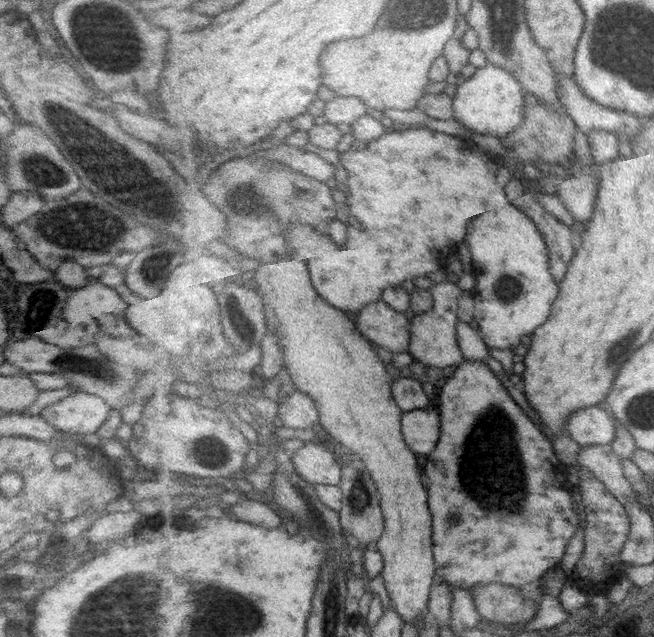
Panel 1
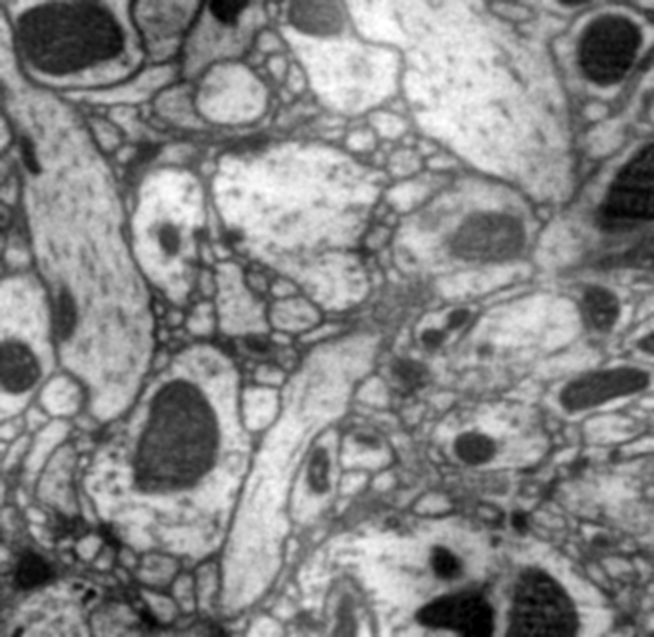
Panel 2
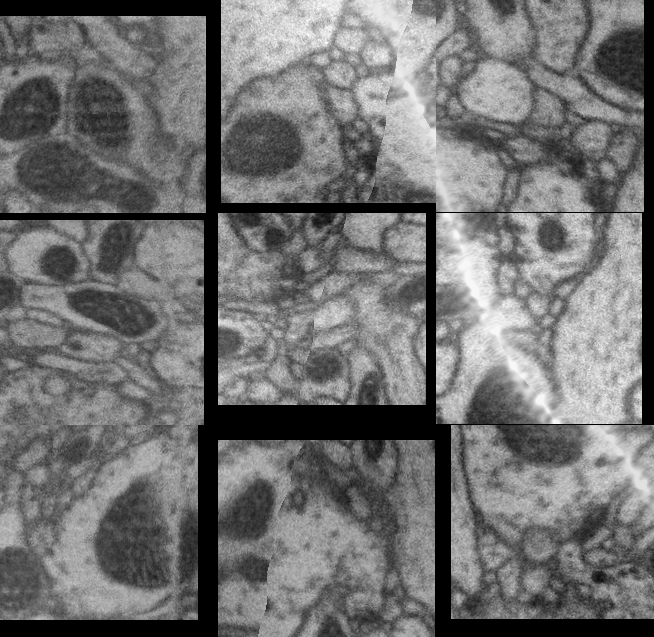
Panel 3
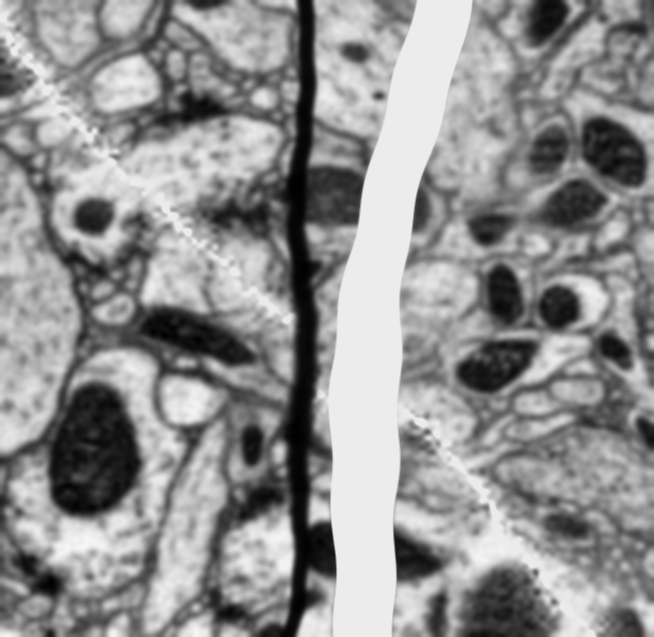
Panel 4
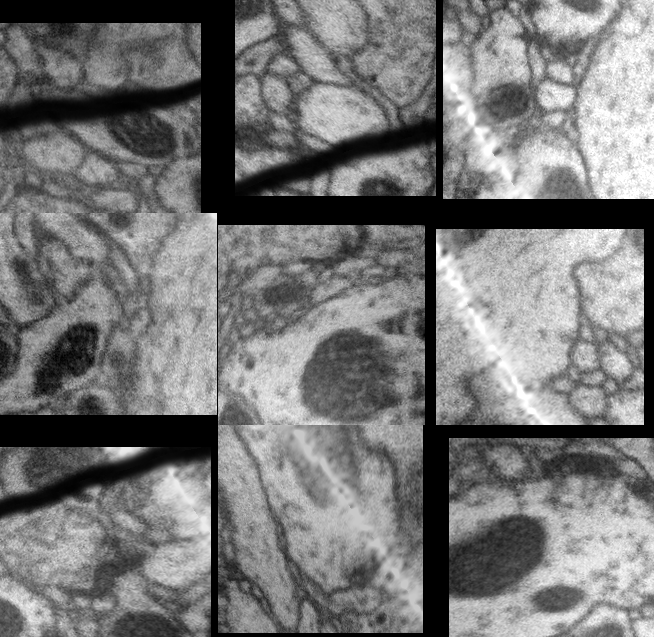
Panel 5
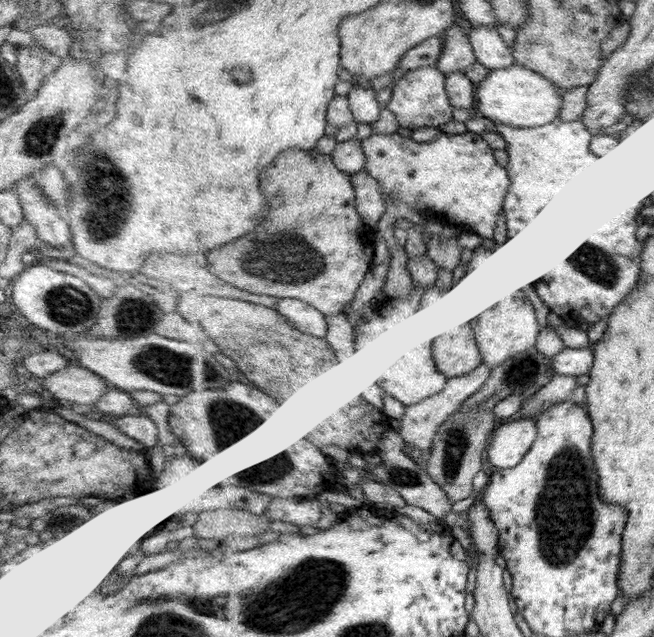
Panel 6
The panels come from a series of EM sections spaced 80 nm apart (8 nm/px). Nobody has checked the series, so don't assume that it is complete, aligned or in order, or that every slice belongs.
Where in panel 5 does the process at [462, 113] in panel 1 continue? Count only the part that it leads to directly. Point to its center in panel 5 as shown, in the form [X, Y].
[349, 120]

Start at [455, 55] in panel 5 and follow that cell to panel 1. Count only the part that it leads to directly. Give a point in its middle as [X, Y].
[384, 326]

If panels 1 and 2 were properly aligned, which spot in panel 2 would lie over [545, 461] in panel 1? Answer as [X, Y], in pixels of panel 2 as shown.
[122, 430]

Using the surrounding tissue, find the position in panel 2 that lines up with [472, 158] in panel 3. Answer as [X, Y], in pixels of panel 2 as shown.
[244, 171]

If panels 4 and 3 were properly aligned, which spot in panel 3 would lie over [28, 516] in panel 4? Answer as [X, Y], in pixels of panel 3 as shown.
[608, 472]

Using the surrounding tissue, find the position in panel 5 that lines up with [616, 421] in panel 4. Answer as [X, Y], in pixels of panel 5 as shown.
[14, 187]

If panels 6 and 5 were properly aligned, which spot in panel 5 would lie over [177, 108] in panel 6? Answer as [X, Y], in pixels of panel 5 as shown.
[199, 298]

